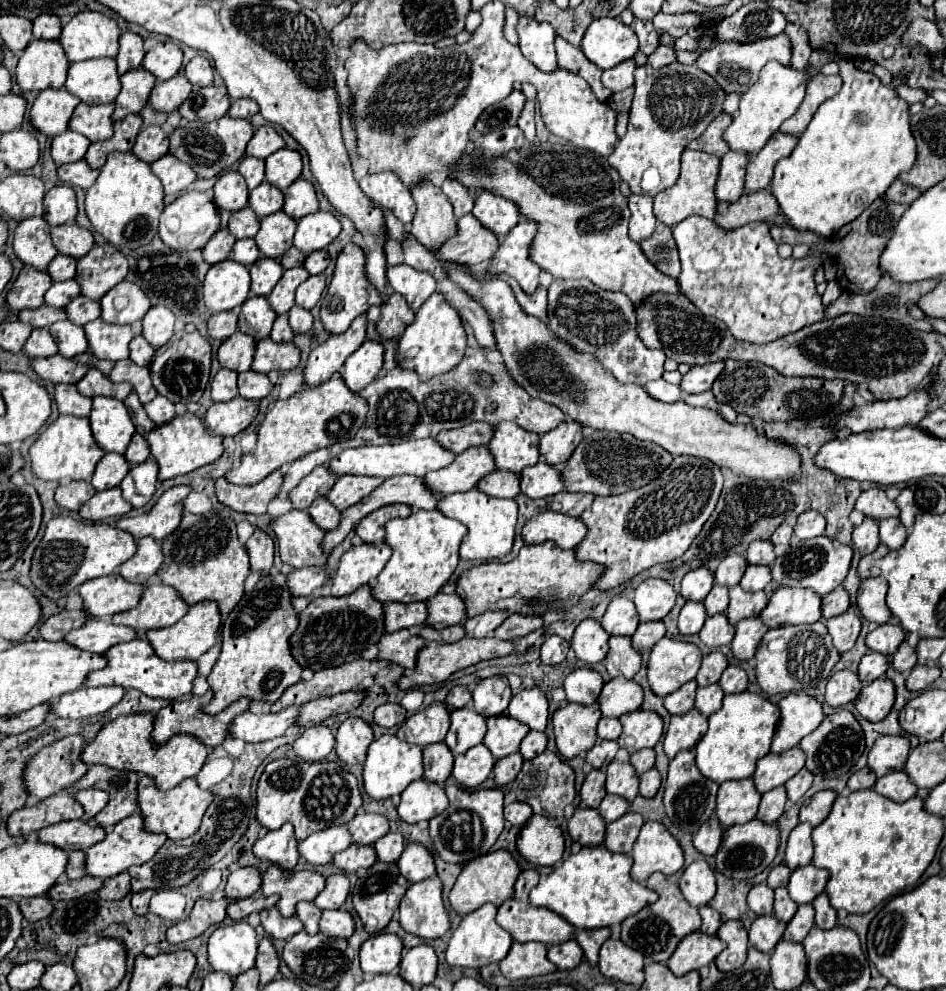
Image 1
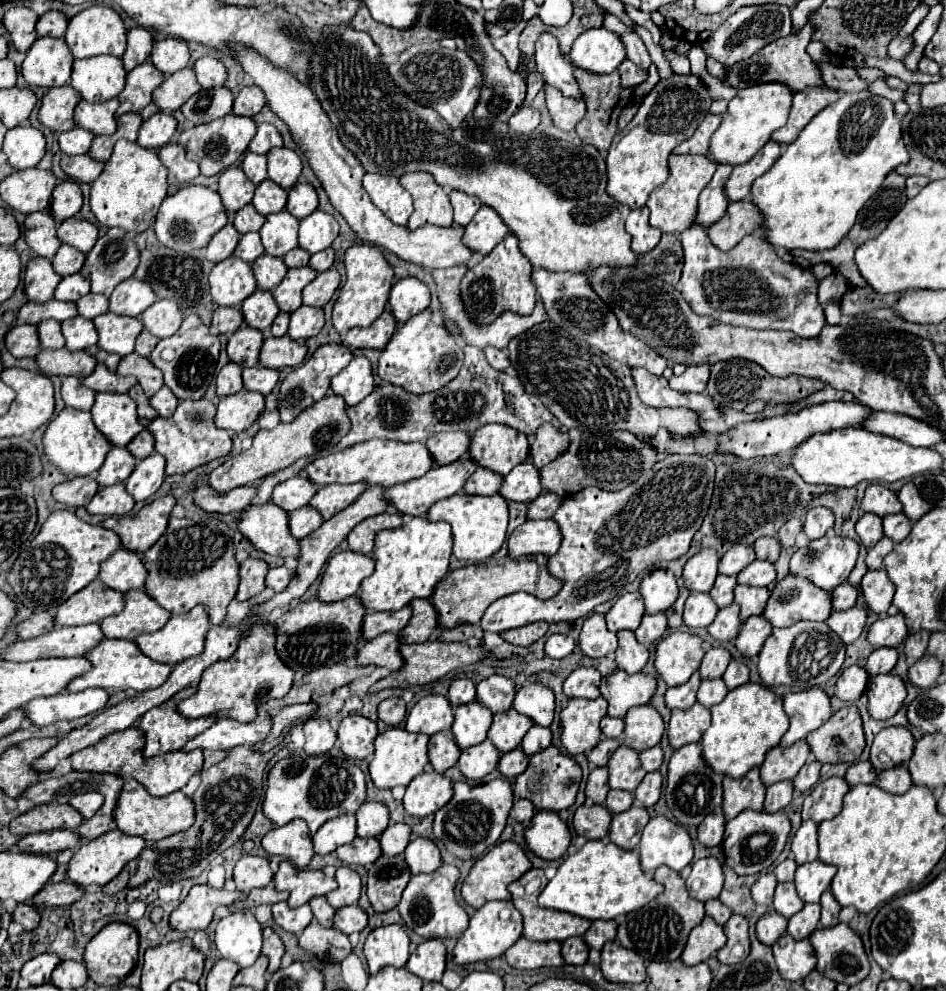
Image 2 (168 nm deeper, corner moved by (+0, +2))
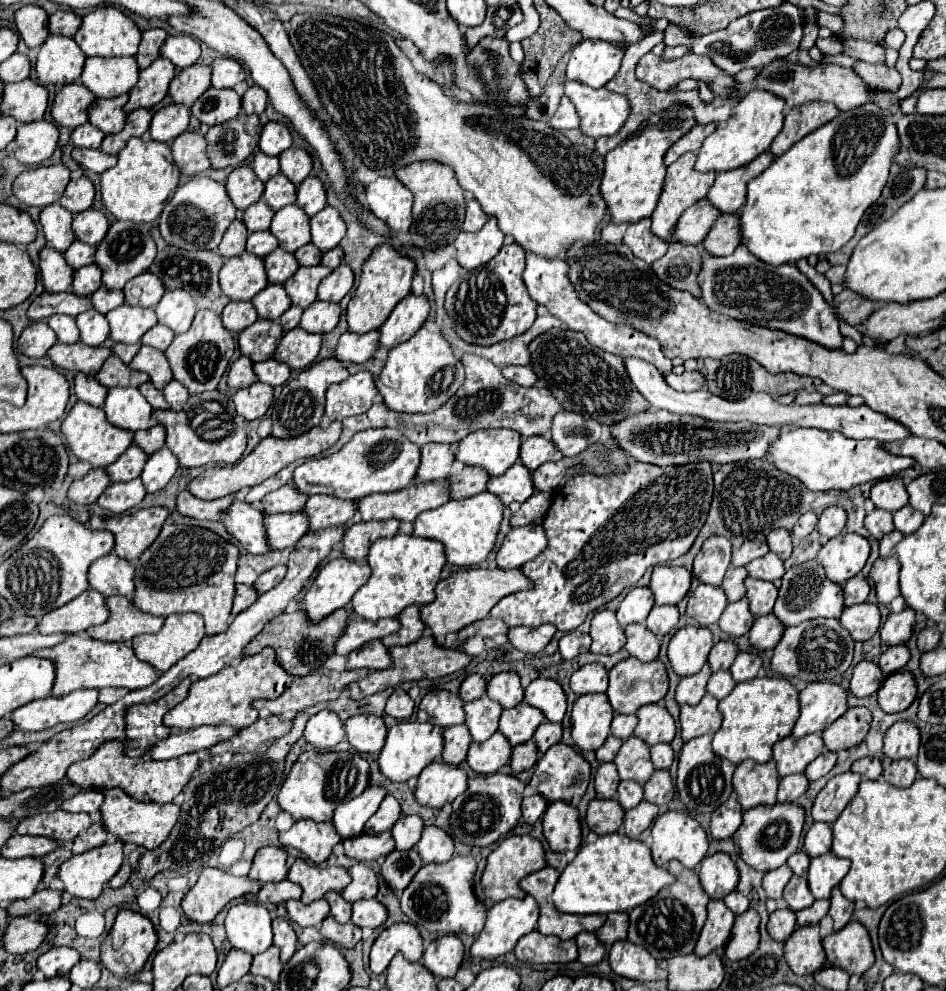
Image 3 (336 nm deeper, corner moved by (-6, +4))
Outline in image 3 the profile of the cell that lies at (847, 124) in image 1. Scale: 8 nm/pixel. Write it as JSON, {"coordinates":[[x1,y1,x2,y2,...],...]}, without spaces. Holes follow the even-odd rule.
{"coordinates":[[875,102,861,104,853,110,839,112,829,124,813,130,747,186,747,202,739,210,741,236,749,252,767,264,785,264,811,254,829,254,845,246,863,218,865,210,881,196,887,182,889,168,899,152,899,134,891,110,877,106]]}

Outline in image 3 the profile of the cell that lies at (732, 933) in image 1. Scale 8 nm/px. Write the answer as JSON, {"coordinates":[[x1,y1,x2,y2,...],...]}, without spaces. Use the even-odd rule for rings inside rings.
{"coordinates":[[747,910,737,916,731,938,725,946,727,960,743,960,751,956,759,946,759,914,755,910]]}

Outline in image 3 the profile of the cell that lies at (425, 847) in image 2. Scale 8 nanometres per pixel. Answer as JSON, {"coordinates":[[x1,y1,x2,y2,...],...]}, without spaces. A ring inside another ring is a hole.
{"coordinates":[[427,826,415,850,423,858,423,864,445,864,453,856,453,840,437,826]]}

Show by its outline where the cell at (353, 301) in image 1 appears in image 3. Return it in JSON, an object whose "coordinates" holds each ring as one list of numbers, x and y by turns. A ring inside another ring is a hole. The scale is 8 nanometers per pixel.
{"coordinates":[[385,242,383,246,377,246,369,254,369,258,363,262,359,286,355,288,353,298,349,300,349,306,345,312,349,330,357,332,357,334,365,334,365,332,381,328,381,324,389,318,389,314,397,306,397,302,401,298,405,298,405,294,411,292,413,272,415,272,415,262,411,258,407,258,405,254,397,252,389,242]]}

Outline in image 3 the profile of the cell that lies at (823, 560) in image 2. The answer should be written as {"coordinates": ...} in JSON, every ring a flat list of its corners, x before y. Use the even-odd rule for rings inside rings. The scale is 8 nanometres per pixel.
{"coordinates":[[839,534,821,546,815,560,825,568,825,574,835,584,853,578,865,566,869,542,859,534]]}

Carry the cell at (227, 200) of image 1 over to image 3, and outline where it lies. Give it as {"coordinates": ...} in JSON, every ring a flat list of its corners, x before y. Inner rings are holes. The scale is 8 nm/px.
{"coordinates":[[243,164,243,166,237,166,227,182,225,182,225,188,229,192,229,198,233,200,235,208,239,210,245,210,249,208,251,204,255,204,261,194,263,194,263,182,255,176,255,172,251,170,249,164]]}

